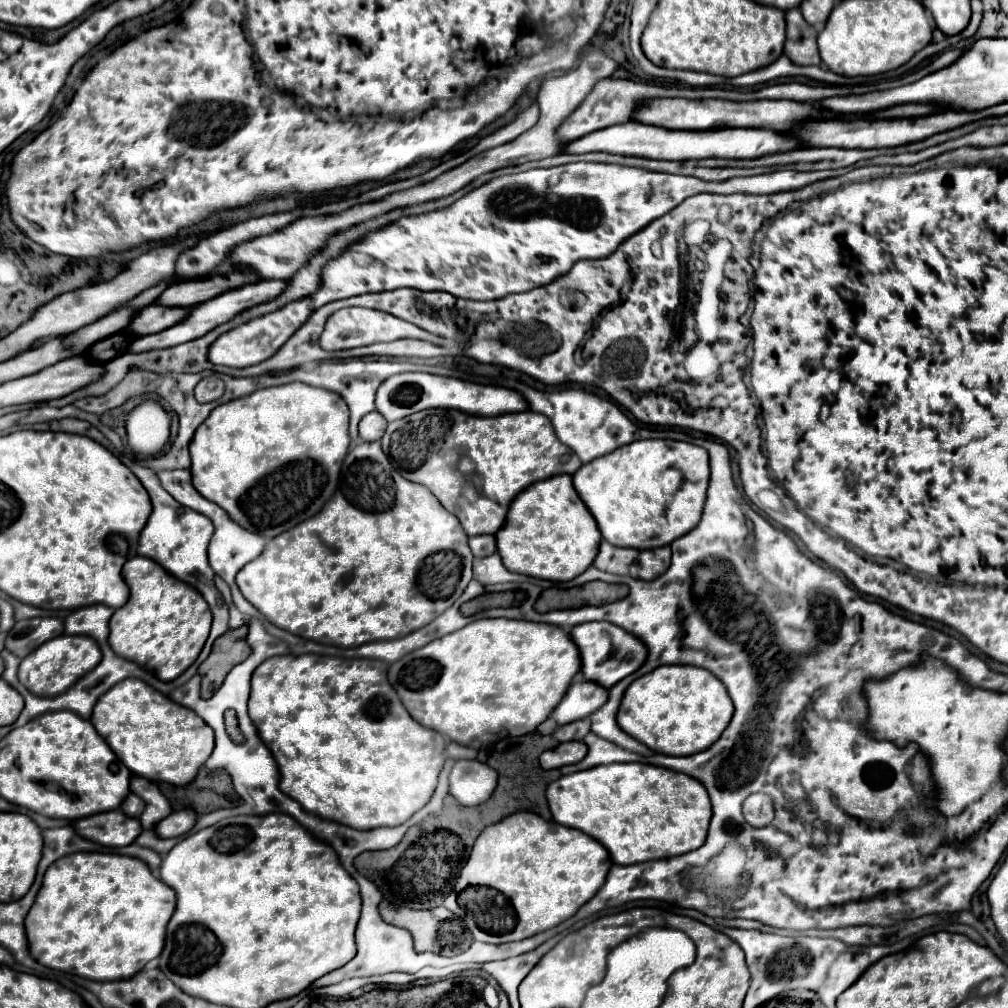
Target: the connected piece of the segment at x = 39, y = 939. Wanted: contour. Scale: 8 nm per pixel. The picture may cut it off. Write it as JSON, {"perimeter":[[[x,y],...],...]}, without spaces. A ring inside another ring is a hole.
{"perimeter":[[[76,852],[56,860],[44,874],[42,888],[34,906],[26,916],[26,936],[30,954],[46,968],[54,968],[82,978],[106,982],[124,980],[140,972],[146,962],[162,952],[166,924],[176,908],[174,890],[162,880],[154,878],[148,864],[120,854]]]}

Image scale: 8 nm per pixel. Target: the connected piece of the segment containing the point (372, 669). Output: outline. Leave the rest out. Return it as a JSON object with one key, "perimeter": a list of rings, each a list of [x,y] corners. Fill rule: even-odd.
{"perimeter":[[[284,654],[264,660],[252,674],[250,718],[278,762],[282,774],[280,790],[300,802],[306,812],[358,830],[370,830],[406,822],[432,798],[446,760],[446,740],[442,734],[412,720],[390,686],[386,672],[388,664],[380,660]]]}

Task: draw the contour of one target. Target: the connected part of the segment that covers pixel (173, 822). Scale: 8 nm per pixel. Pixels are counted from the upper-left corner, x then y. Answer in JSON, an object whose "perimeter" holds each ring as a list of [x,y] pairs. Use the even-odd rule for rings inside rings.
{"perimeter":[[[186,808],[186,810],[172,812],[168,818],[164,818],[156,826],[156,832],[162,838],[174,838],[174,836],[182,836],[182,834],[190,832],[194,824],[196,824],[196,812],[190,810],[190,808]]]}

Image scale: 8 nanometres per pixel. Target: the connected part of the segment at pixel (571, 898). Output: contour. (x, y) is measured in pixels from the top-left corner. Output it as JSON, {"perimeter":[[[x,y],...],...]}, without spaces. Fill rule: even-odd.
{"perimeter":[[[516,812],[482,830],[474,842],[466,866],[460,872],[456,888],[452,896],[444,900],[444,906],[466,922],[474,940],[506,944],[530,938],[574,916],[578,908],[586,904],[604,884],[610,866],[610,854],[602,848],[602,844],[598,844],[598,840],[576,828],[562,826],[554,820],[544,820],[534,812]]]}

